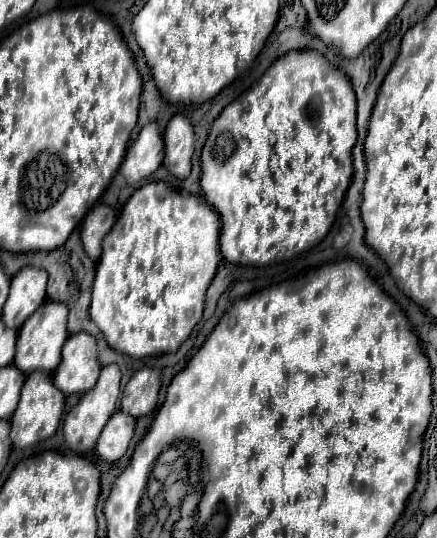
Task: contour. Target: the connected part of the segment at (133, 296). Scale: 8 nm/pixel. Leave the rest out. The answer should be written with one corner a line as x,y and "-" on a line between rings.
153,181
153,183
147,183
143,185
141,189
137,189
131,199
125,203
123,211
121,211
121,217
117,219
117,223
113,225
111,233
103,239
103,255
101,259
97,261
97,275
95,275
95,281
93,281
93,303
91,303
91,319
93,323
101,329
101,333
105,335
105,341
109,347
113,347
115,351
121,351
125,355
131,355
135,359
141,359
141,357
149,357
149,355
163,355
163,353
175,353
181,343
191,335
193,327
201,321
201,315
203,315
203,301
205,301
205,291
217,271
217,265
219,265
219,217
217,213
213,211
211,205
205,203
203,197
195,197
191,193
181,193
181,191
175,191
171,189
167,183
163,181

